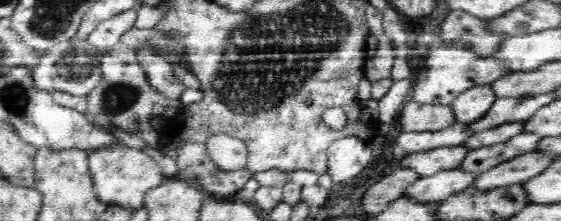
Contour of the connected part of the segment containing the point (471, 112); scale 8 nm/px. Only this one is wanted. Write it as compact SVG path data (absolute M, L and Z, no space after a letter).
M490 84L471 87L460 93L452 103L456 122L467 123L480 119L496 99Z

